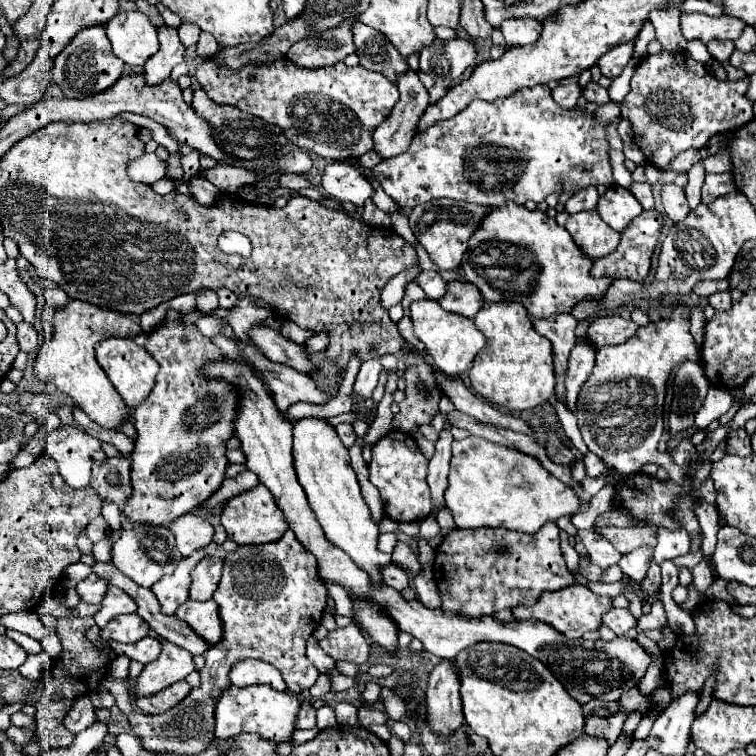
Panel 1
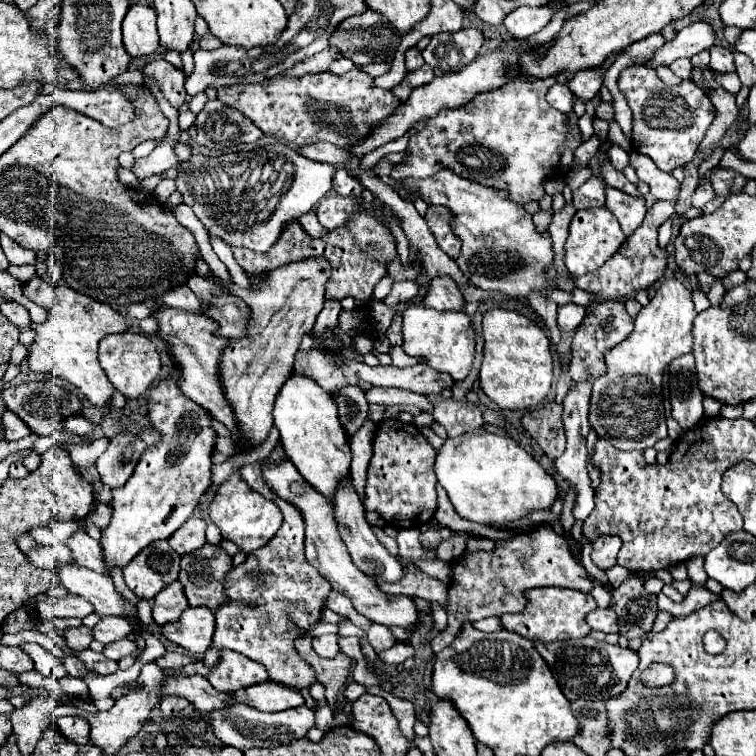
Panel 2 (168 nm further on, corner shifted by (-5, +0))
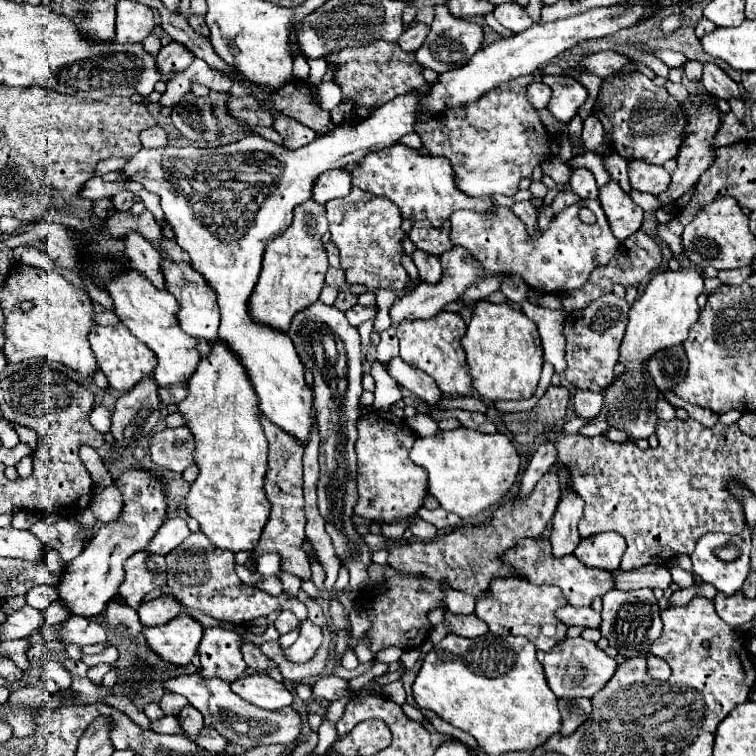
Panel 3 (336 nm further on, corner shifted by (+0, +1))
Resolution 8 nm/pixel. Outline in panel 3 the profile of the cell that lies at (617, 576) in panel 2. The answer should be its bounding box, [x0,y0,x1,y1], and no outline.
[615,564,671,591]

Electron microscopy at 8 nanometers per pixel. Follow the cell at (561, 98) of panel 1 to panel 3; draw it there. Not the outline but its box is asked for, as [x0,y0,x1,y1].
[527,82,551,110]

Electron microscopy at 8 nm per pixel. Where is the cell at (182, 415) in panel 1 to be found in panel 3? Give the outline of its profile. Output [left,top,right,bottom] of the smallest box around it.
[57,470,165,618]

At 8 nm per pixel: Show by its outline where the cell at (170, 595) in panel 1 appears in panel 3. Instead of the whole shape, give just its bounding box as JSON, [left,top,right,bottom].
[137,596,181,626]

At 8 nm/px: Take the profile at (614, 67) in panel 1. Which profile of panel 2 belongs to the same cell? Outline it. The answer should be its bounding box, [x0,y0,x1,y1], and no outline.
[568,67,608,101]

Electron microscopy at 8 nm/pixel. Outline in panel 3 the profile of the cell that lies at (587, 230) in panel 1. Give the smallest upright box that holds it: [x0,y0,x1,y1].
[451,200,619,294]

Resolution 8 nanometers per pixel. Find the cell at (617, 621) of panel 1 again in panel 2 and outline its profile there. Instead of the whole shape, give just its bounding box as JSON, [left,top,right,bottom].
[588,609,620,633]

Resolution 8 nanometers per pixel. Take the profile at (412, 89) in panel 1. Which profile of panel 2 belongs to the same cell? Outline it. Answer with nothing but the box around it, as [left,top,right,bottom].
[406,47,424,73]

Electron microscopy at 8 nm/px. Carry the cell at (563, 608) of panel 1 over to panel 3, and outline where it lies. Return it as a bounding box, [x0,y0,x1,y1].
[475,576,567,652]

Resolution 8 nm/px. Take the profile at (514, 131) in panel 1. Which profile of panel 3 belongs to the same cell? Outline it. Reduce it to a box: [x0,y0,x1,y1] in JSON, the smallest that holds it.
[415,76,553,196]

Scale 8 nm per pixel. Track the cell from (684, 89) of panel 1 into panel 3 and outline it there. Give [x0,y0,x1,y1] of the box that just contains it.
[593,70,685,166]

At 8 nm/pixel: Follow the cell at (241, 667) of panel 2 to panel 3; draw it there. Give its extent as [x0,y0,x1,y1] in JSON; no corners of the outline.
[197,628,247,682]

